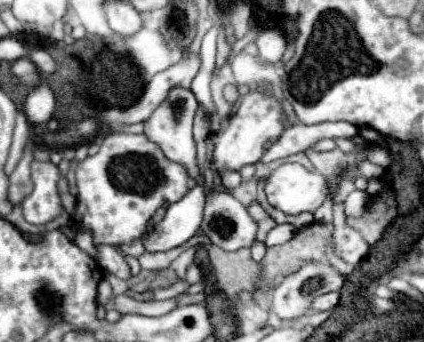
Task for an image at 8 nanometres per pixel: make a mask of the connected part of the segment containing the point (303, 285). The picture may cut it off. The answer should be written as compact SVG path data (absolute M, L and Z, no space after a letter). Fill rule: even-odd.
M329 262L305 264L273 290L269 310L281 320L297 320L307 314L315 296L341 290L341 286L343 276Z

